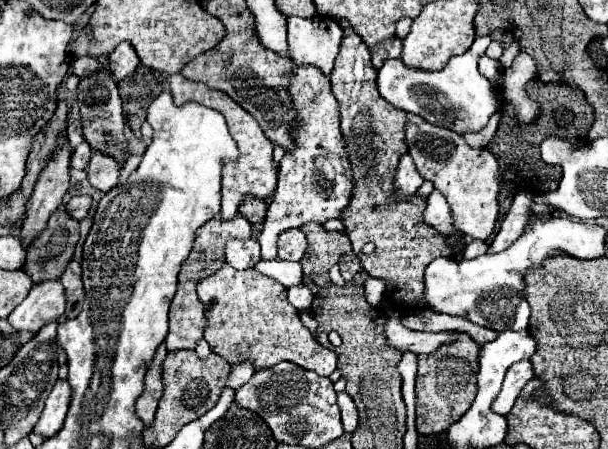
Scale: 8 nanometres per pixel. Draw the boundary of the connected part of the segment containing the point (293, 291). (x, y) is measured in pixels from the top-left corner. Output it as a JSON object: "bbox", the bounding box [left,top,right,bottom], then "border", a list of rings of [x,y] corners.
{"bbox":[287,285,313,311],"border":[[[295,285],[295,287],[289,287],[287,291],[289,291],[289,301],[295,305],[297,311],[305,311],[311,307],[313,293],[305,285]]]}

